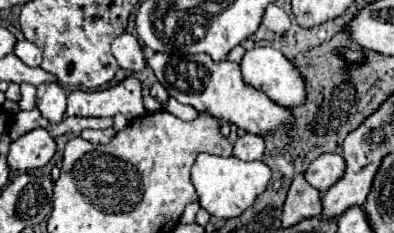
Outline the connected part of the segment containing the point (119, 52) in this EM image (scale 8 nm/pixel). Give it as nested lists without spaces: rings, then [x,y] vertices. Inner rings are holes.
[[[129,32],[125,34],[119,34],[115,40],[113,40],[113,56],[117,60],[117,64],[123,68],[123,70],[129,70],[129,72],[139,72],[145,68],[145,58],[143,58],[143,52],[141,52],[141,44],[137,42],[137,38]]]

